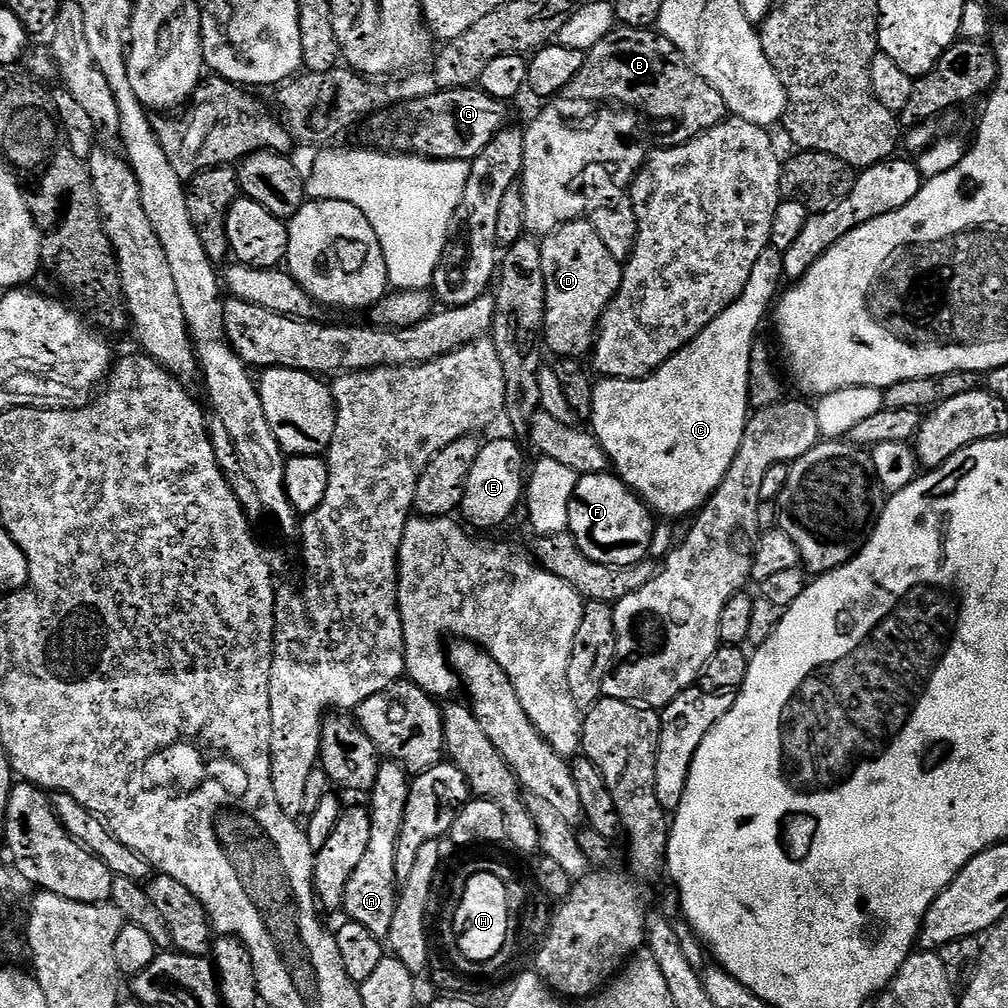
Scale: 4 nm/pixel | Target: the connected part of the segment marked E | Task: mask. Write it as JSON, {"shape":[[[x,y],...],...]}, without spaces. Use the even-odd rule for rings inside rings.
{"shape":[[[492,440],[485,443],[478,454],[478,462],[474,462],[474,470],[470,470],[468,484],[464,487],[464,501],[461,502],[459,511],[464,512],[463,519],[469,525],[476,528],[496,528],[499,524],[504,524],[512,516],[512,511],[516,507],[521,507],[522,497],[526,492],[526,464],[524,468],[524,456],[520,453],[520,448],[512,440]]]}

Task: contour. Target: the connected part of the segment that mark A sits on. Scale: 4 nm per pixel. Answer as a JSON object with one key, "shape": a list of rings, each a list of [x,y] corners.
{"shape":[[[395,762],[381,763],[378,776],[374,778],[374,786],[367,797],[366,807],[370,814],[370,846],[362,862],[358,862],[358,870],[350,874],[350,882],[346,882],[344,891],[343,915],[348,920],[358,922],[358,926],[366,926],[370,934],[374,934],[381,941],[387,941],[390,922],[394,922],[394,910],[398,899],[398,881],[394,870],[394,854],[398,846],[398,830],[402,830],[402,814],[406,812],[406,798],[408,797],[408,786],[410,783],[409,773],[404,771],[404,765]]]}

